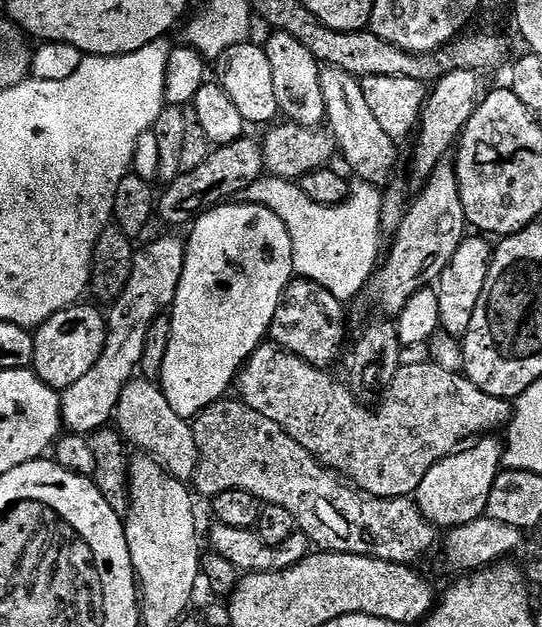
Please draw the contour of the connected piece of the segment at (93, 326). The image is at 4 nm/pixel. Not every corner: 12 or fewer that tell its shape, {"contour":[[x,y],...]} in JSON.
{"contour":[[96,306],[64,307],[33,331],[31,370],[58,393],[105,348]]}

